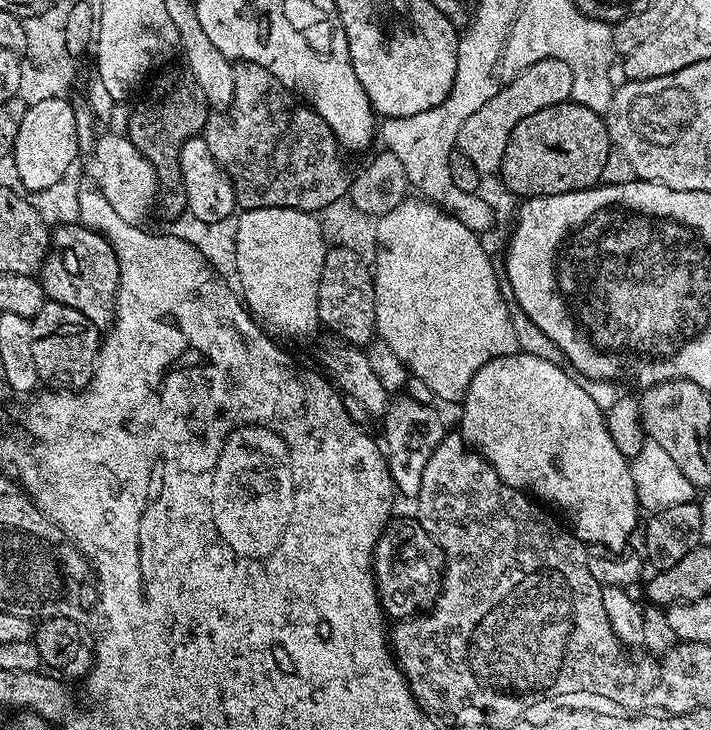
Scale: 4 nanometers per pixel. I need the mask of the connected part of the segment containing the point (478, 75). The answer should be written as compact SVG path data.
M465 31L458 39L458 70L454 74L454 86L450 86L450 94L438 106L430 110L422 110L422 114L387 117L379 125L378 140L383 147L394 152L402 162L408 175L408 183L416 188L421 197L438 205L450 213L462 226L477 234L485 234L492 228L496 216L492 208L474 192L458 190L450 179L450 154L457 151L456 139L458 130L462 130L462 122L475 114L486 103L486 98L494 98L494 90L498 80L488 80L492 76L492 66L488 66L488 36L476 32L471 36Z

